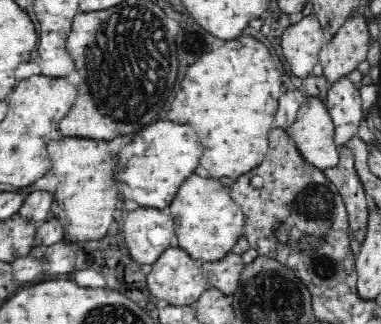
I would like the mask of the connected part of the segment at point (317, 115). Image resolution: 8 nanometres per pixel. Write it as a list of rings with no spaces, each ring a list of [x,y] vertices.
[[[315,96],[305,98],[293,125],[286,132],[296,143],[303,159],[317,169],[331,169],[339,163],[334,123],[321,99]]]

